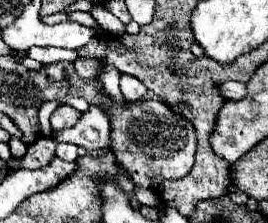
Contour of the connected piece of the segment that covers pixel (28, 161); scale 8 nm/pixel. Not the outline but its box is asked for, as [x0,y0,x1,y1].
[19,137,57,169]

